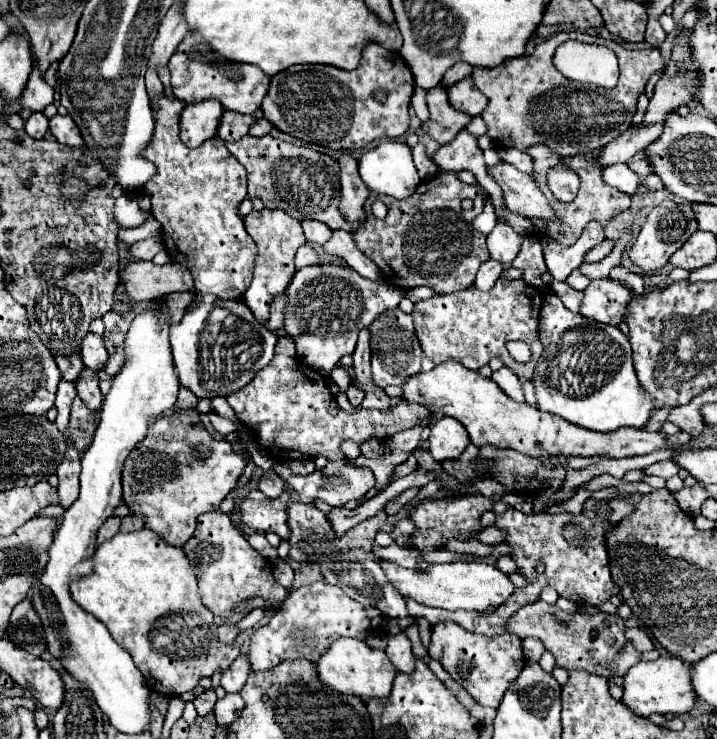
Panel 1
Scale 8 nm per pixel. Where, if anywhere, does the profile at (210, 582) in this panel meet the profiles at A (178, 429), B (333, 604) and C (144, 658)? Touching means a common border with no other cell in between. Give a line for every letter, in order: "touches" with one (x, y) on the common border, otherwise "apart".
A: touches (196, 524)
B: touches (282, 602)
C: touches (197, 582)

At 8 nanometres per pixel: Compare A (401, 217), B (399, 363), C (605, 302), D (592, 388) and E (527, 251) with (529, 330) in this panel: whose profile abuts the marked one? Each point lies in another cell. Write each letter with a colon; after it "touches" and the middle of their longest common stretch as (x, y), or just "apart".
A: touches (455, 291)
B: touches (416, 335)
C: apart
D: touches (538, 336)
E: touches (532, 285)

